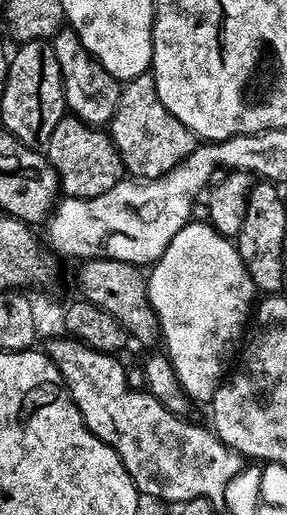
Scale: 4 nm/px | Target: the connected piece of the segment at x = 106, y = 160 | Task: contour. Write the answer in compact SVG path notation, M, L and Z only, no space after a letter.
M65 115L54 127L46 142L46 156L56 173L59 188L70 197L97 197L122 179L124 165L116 144L103 128L88 125L74 116Z

